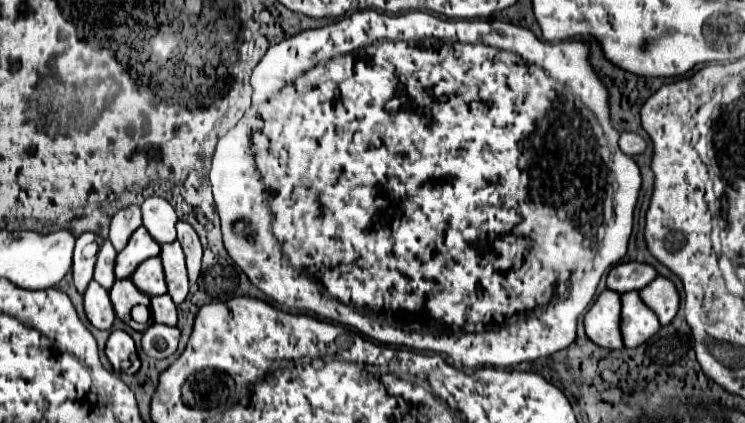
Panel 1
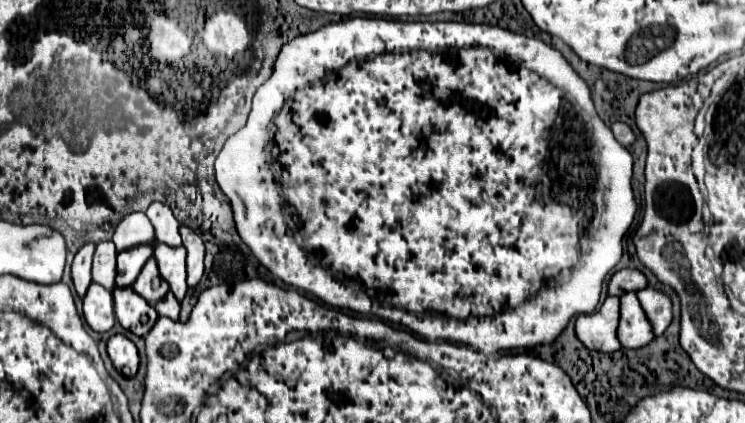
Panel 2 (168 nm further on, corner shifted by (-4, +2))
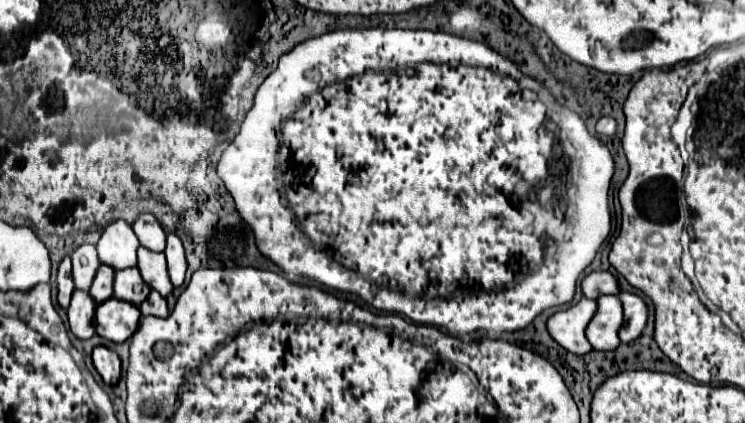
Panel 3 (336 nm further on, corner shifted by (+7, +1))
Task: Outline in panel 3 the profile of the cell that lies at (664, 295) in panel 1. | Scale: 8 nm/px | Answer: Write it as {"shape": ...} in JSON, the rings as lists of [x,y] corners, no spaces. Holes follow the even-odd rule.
{"shape":[[[619,293],[623,303],[623,325],[619,329],[619,341],[631,343],[637,339],[647,325],[647,305],[635,293]]]}

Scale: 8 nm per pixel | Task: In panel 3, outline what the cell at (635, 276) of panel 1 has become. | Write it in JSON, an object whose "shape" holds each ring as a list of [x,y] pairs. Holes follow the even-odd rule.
{"shape":[[[593,271],[581,281],[581,291],[587,299],[597,299],[601,295],[617,295],[619,283],[607,271]]]}

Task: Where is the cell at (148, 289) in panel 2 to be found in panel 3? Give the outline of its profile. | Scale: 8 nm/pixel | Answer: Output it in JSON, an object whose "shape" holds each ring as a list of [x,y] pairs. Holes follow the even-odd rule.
{"shape":[[[137,267],[123,269],[123,271],[115,273],[113,297],[121,299],[121,301],[129,301],[133,305],[139,305],[141,301],[145,301],[147,295],[149,295],[149,287],[145,285],[145,281],[141,281]]]}

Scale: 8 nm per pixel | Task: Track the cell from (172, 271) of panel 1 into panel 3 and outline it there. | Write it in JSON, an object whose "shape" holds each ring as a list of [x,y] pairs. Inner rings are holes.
{"shape":[[[139,247],[137,249],[137,269],[139,269],[143,281],[151,289],[159,291],[163,297],[167,297],[173,291],[173,285],[165,271],[165,255],[163,253],[153,253],[145,247]]]}

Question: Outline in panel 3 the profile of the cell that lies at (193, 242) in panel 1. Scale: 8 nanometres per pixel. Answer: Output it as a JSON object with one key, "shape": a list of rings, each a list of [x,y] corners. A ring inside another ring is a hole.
{"shape":[[[175,233],[167,235],[167,247],[165,247],[163,253],[165,253],[165,259],[167,259],[167,273],[169,273],[173,287],[181,287],[183,281],[185,281],[187,261],[185,261],[185,251],[183,251],[181,239]]]}

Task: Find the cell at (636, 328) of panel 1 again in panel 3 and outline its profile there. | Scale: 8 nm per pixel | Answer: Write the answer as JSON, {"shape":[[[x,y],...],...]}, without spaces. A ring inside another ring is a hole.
{"shape":[[[605,295],[597,299],[597,311],[585,329],[585,337],[595,351],[617,349],[617,331],[623,323],[623,307],[617,295]]]}

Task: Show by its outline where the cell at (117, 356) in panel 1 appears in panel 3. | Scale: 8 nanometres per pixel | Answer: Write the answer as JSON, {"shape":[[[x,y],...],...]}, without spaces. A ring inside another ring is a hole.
{"shape":[[[99,345],[93,349],[93,365],[107,385],[117,385],[119,375],[121,375],[121,361],[117,353]]]}

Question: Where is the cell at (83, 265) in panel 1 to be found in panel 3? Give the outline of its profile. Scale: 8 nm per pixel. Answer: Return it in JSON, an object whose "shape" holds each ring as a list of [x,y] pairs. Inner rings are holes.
{"shape":[[[65,257],[59,265],[59,273],[57,273],[57,303],[67,309],[69,307],[69,301],[71,301],[71,295],[75,291],[75,285],[73,285],[73,279],[71,279],[71,259]]]}

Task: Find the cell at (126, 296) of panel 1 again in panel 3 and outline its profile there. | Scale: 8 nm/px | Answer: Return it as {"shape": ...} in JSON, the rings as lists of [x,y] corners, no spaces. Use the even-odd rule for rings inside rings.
{"shape":[[[111,297],[95,309],[95,333],[107,341],[123,343],[135,333],[139,319],[141,313],[135,305]]]}

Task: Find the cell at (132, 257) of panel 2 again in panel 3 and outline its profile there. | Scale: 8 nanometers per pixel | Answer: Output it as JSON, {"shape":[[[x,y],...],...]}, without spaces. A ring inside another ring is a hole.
{"shape":[[[101,265],[97,269],[97,275],[95,275],[93,285],[89,289],[89,295],[93,297],[93,301],[97,305],[103,303],[103,301],[107,301],[113,295],[113,277],[115,277],[115,271],[109,269],[107,265]]]}

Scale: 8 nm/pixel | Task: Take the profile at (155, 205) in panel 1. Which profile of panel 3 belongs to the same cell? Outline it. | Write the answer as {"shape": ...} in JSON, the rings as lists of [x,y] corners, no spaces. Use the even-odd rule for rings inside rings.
{"shape":[[[151,213],[139,215],[139,219],[133,223],[133,231],[143,247],[147,247],[151,251],[165,249],[165,231]]]}

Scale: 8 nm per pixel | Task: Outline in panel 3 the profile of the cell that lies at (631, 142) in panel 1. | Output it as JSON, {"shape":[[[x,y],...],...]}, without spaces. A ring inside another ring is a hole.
{"shape":[[[601,117],[597,121],[597,133],[599,135],[613,135],[615,133],[615,119],[613,117]]]}

